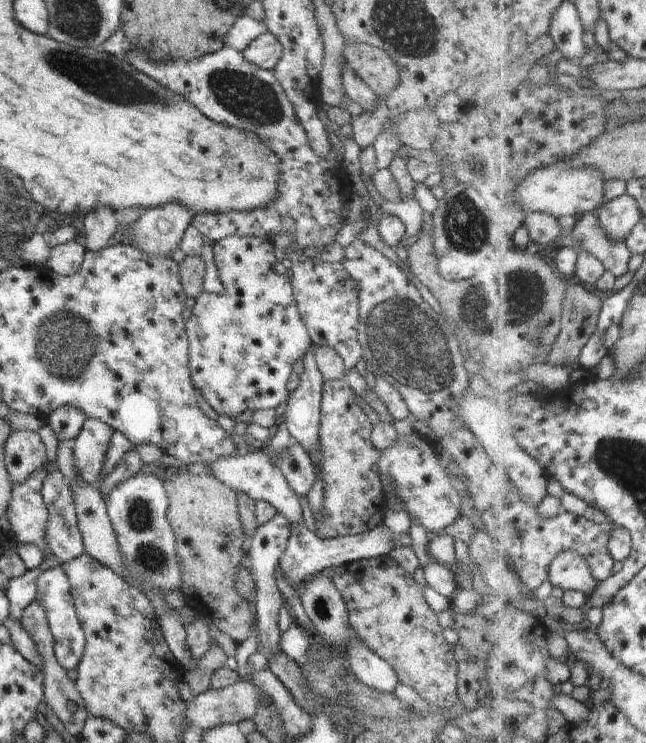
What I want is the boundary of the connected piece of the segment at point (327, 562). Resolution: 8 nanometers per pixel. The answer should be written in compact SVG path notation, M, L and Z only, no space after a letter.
M383 521L367 533L345 537L337 536L332 539L318 538L317 534L310 531L305 524L296 524L296 526L291 526L286 550L279 562L280 570L286 578L286 582L289 582L291 586L298 586L308 576L314 576L316 572L323 569L329 569L332 566L338 566L346 562L389 555L396 548L393 541L395 536L396 533L394 534Z

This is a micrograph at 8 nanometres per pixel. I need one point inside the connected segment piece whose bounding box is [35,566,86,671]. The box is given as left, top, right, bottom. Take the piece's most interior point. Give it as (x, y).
(53, 591)

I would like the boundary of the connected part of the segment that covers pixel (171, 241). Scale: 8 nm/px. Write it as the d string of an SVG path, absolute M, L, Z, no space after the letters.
M170 202L144 212L134 224L119 225L119 230L127 237L129 231L132 234L131 244L146 256L171 258L192 218L194 212L186 210L186 206Z

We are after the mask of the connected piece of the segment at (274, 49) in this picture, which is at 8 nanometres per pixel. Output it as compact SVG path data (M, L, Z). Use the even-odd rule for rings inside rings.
M266 30L248 44L242 54L250 64L258 68L275 70L280 65L282 51L282 45L278 39Z

